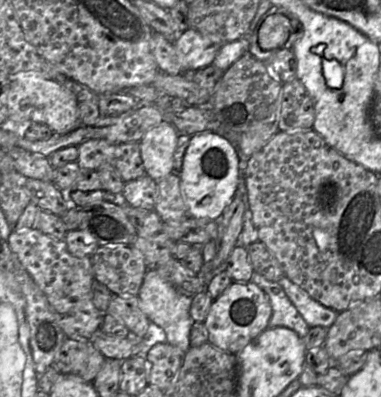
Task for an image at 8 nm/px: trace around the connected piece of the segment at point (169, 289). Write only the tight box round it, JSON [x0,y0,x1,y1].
[138,268,194,354]

